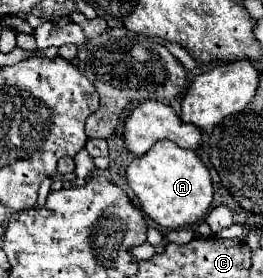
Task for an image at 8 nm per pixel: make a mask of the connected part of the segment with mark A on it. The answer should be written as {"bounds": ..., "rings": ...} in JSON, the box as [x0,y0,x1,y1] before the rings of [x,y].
{"bounds":[126,141,212,229],"rings":[[[158,141],[146,155],[136,157],[126,169],[126,181],[140,201],[142,211],[164,229],[196,225],[210,209],[212,179],[200,157],[172,141]]]}

